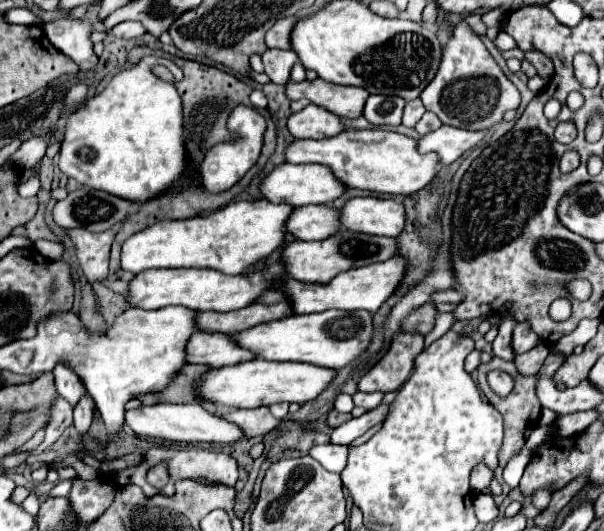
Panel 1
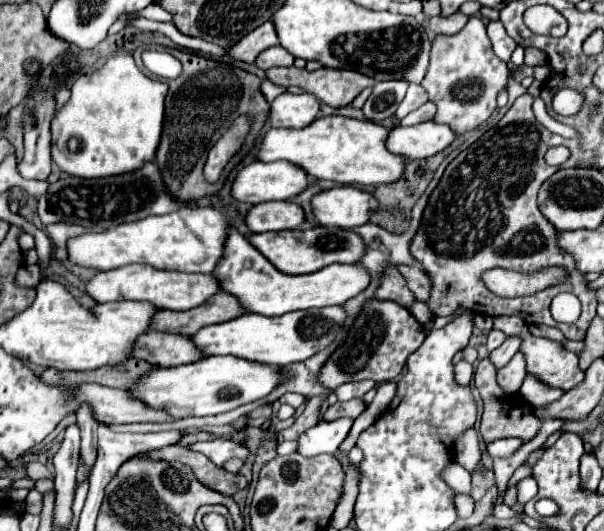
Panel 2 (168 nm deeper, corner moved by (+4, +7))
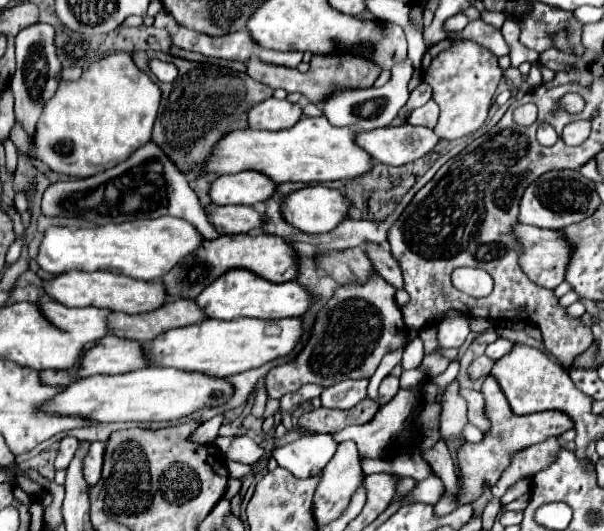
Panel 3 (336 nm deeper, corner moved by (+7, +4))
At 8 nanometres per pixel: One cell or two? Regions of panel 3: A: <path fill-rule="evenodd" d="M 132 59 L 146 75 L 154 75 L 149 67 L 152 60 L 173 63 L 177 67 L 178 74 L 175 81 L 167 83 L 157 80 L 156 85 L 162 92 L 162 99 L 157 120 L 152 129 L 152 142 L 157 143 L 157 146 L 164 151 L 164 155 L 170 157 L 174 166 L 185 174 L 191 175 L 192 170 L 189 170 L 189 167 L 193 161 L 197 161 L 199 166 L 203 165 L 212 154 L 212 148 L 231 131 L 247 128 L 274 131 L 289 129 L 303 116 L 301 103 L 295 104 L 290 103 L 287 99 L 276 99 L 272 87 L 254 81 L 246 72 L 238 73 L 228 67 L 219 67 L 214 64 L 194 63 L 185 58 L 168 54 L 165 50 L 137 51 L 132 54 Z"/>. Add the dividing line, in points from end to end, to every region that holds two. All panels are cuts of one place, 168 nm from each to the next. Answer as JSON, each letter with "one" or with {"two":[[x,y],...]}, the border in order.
{"A":{"two":[[273,96],[271,95],[257,102],[247,112],[249,127]]}}

